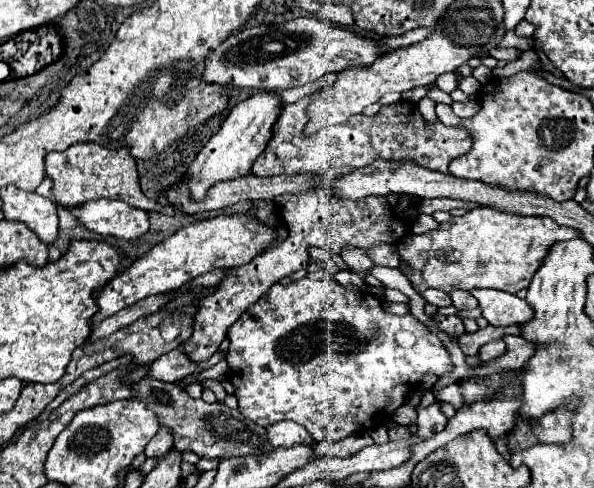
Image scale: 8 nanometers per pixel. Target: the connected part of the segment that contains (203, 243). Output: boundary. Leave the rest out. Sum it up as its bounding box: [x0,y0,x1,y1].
[92,215,276,323]

